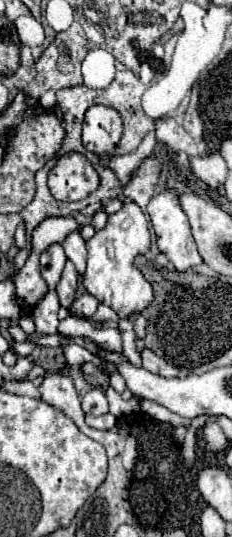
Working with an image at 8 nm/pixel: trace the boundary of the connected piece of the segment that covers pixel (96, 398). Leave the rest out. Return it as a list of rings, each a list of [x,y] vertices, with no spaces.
[[[92,388],[84,398],[82,398],[82,410],[86,414],[94,414],[94,416],[100,416],[100,414],[106,414],[108,412],[108,402],[106,402],[106,396],[100,388]]]

